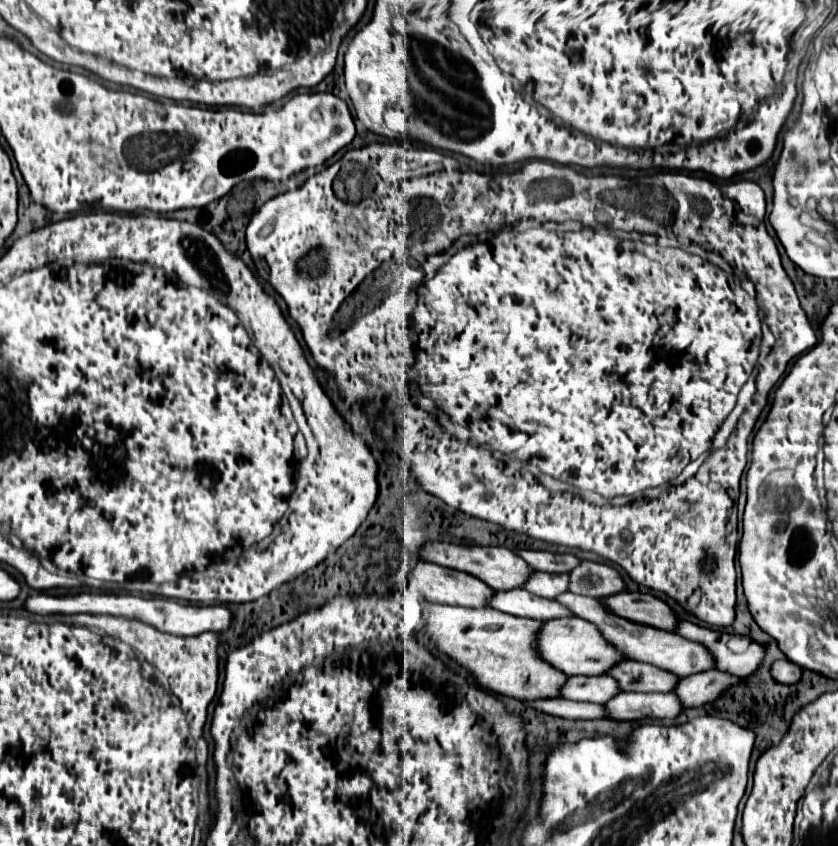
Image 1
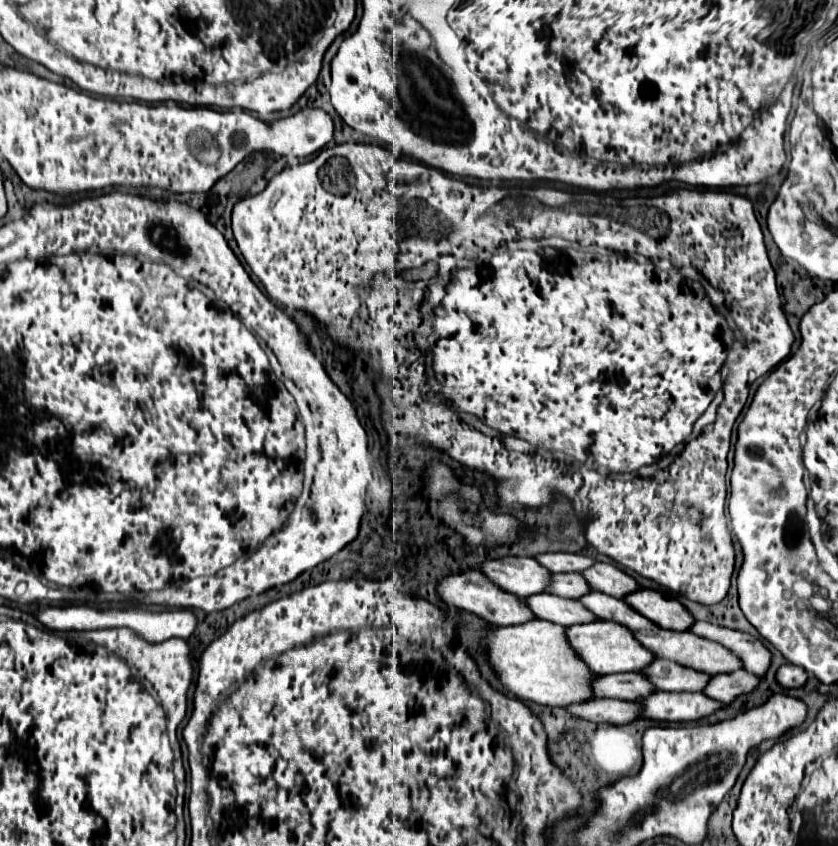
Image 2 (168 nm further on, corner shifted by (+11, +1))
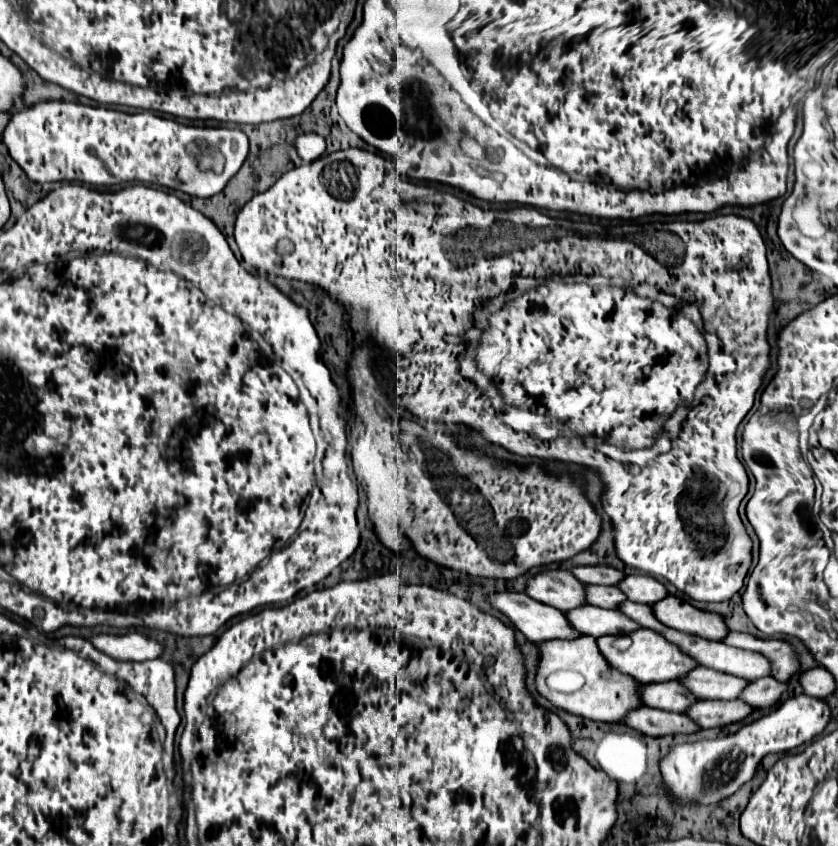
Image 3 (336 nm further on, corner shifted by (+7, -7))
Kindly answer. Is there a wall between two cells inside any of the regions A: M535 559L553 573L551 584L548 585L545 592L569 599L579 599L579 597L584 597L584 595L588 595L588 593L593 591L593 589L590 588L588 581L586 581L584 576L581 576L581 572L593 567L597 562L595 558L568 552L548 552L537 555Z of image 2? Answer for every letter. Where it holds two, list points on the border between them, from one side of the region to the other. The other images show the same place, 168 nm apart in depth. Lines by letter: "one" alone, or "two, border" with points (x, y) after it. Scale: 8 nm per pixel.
A: two, border (580, 572), (555, 572), (553, 574)

